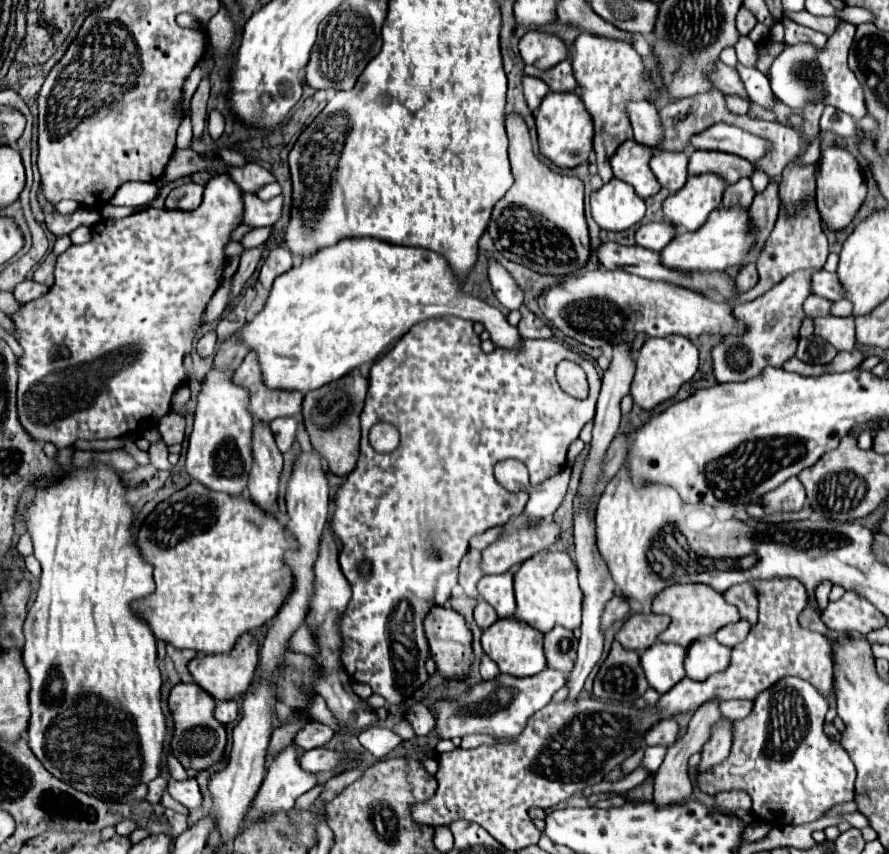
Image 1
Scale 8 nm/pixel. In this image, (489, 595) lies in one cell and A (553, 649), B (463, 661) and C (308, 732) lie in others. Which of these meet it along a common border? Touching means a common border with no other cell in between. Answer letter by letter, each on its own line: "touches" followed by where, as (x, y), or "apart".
A: apart
B: apart
C: apart

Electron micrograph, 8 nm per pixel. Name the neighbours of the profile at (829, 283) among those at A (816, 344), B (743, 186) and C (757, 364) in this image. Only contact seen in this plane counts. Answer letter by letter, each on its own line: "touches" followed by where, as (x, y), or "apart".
A: apart
B: apart
C: touches (810, 282)

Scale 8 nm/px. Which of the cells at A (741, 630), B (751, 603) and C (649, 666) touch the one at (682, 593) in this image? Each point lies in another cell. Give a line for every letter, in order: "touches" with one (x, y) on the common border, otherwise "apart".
A: touches (727, 624)
B: touches (732, 604)
C: touches (673, 642)

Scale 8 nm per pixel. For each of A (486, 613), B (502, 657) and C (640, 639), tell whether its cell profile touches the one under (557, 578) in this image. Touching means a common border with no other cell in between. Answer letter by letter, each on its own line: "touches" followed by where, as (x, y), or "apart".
A: apart
B: touches (528, 624)
C: apart

